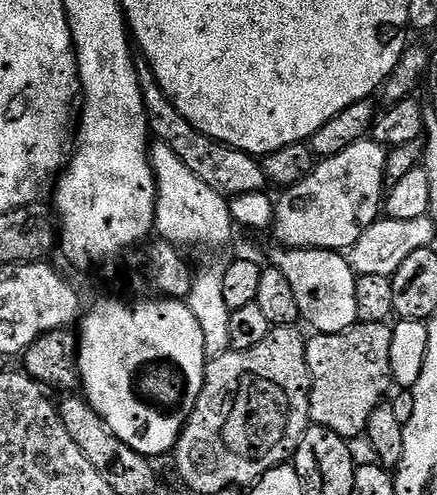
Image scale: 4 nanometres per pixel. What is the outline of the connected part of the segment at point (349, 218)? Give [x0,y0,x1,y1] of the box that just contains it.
[273,138,388,254]

